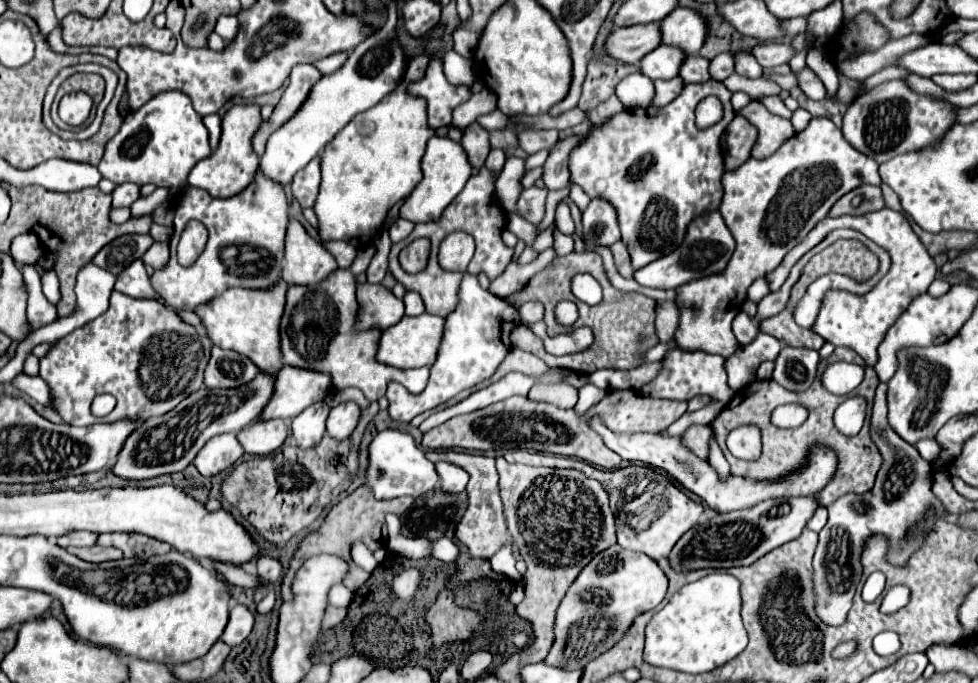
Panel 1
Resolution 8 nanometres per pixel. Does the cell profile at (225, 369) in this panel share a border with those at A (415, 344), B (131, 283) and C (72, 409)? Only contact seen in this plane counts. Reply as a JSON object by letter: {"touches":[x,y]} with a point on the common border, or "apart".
{"A":"apart","B":"apart","C":{"touches":[206,366]}}

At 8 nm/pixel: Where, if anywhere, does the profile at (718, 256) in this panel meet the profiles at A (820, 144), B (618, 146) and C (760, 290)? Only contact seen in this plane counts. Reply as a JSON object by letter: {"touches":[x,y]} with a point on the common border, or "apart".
{"A":{"touches":[729,259]},"B":{"touches":[680,242]},"C":"apart"}

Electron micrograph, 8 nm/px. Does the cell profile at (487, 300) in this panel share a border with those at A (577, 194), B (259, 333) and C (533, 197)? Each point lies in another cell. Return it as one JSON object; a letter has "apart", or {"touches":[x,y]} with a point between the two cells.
{"A":"apart","B":"apart","C":"apart"}

